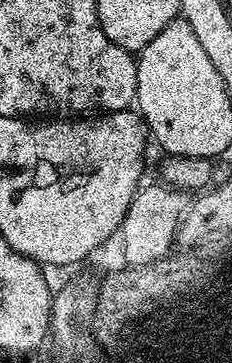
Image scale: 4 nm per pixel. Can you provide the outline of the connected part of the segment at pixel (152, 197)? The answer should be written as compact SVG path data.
M154 183L148 188L143 186L136 191L117 233L117 241L119 240L120 246L123 247L121 260L132 268L155 262L172 251L173 241L176 239L176 227L185 208L184 193L166 187L162 183Z

